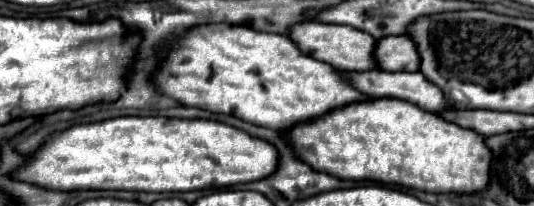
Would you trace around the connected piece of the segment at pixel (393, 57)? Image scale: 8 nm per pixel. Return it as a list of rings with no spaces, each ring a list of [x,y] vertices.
[[[386,36],[378,40],[376,62],[386,72],[418,72],[418,50],[410,36]]]

